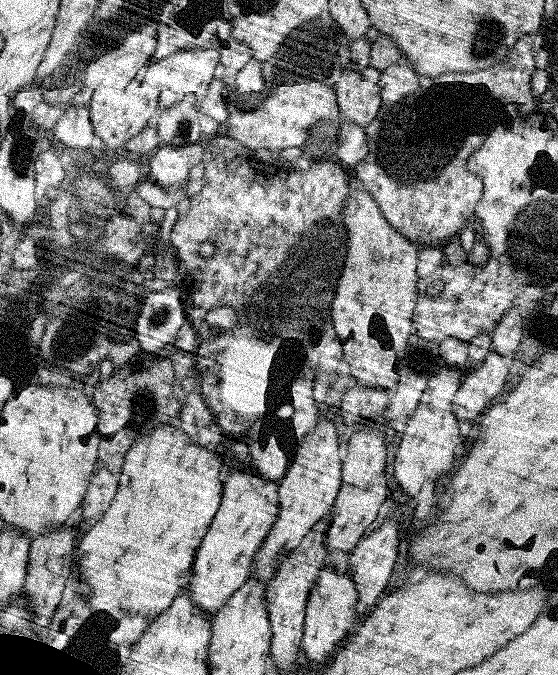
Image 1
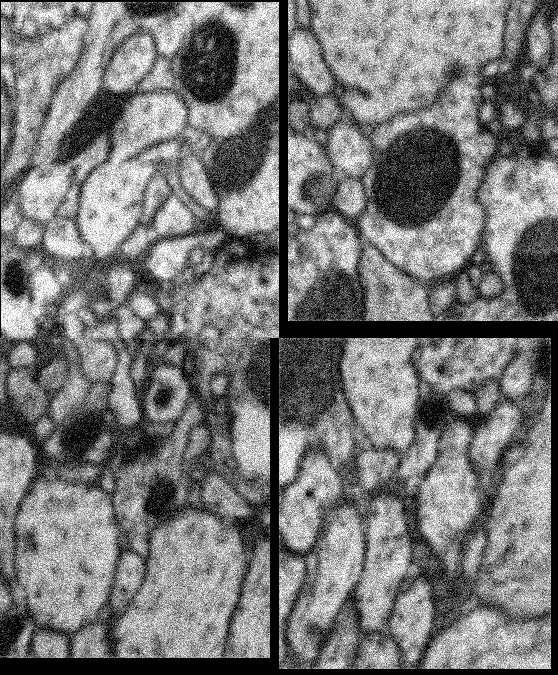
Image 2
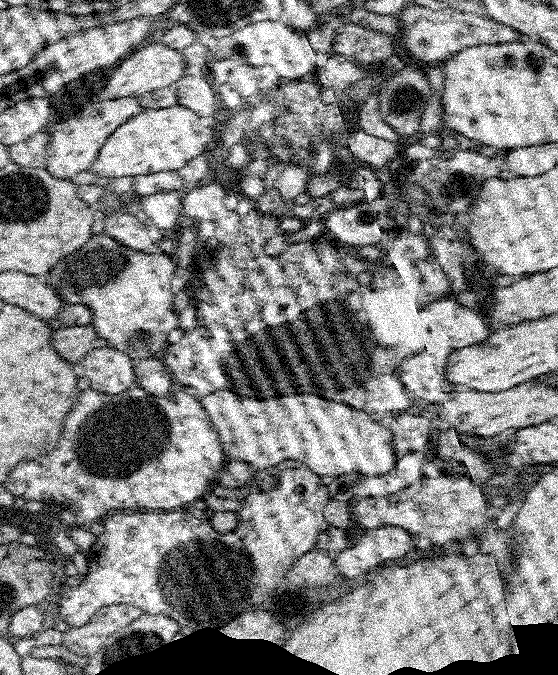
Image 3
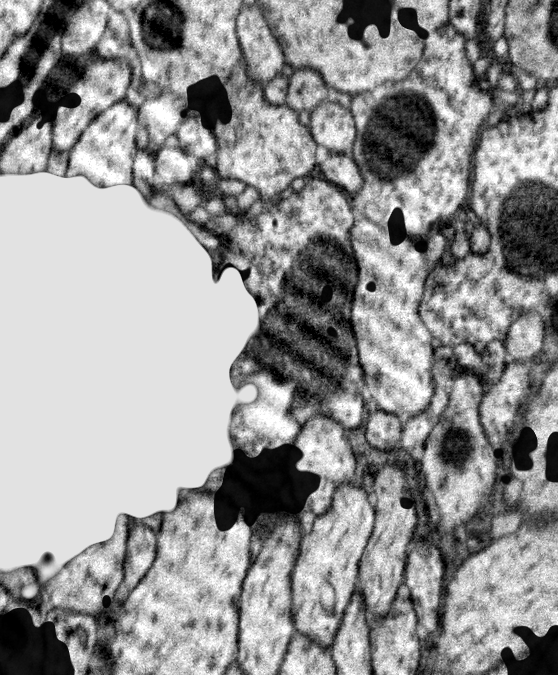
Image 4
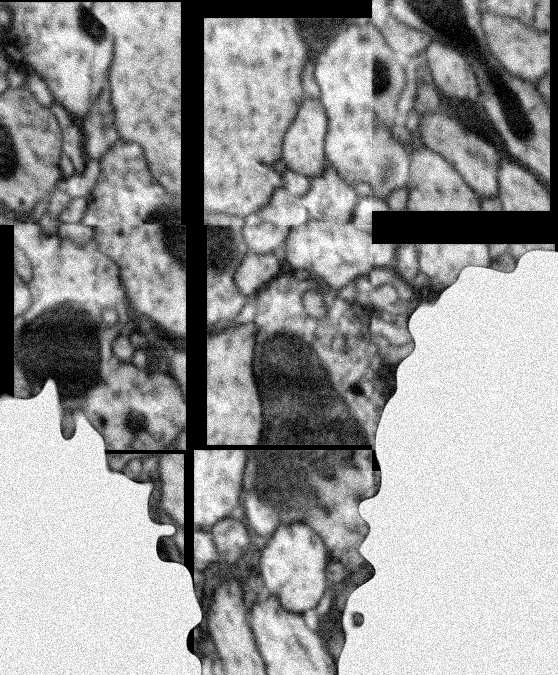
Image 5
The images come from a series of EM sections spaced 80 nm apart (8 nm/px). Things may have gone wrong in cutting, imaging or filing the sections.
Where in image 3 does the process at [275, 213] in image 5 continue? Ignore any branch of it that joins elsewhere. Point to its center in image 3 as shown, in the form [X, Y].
[72, 341]

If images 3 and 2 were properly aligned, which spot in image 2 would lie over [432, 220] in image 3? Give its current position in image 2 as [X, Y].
[197, 482]

